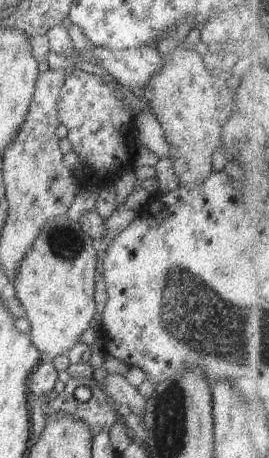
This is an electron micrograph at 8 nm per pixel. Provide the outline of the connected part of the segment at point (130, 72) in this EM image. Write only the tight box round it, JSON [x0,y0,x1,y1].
[89,45,164,90]

